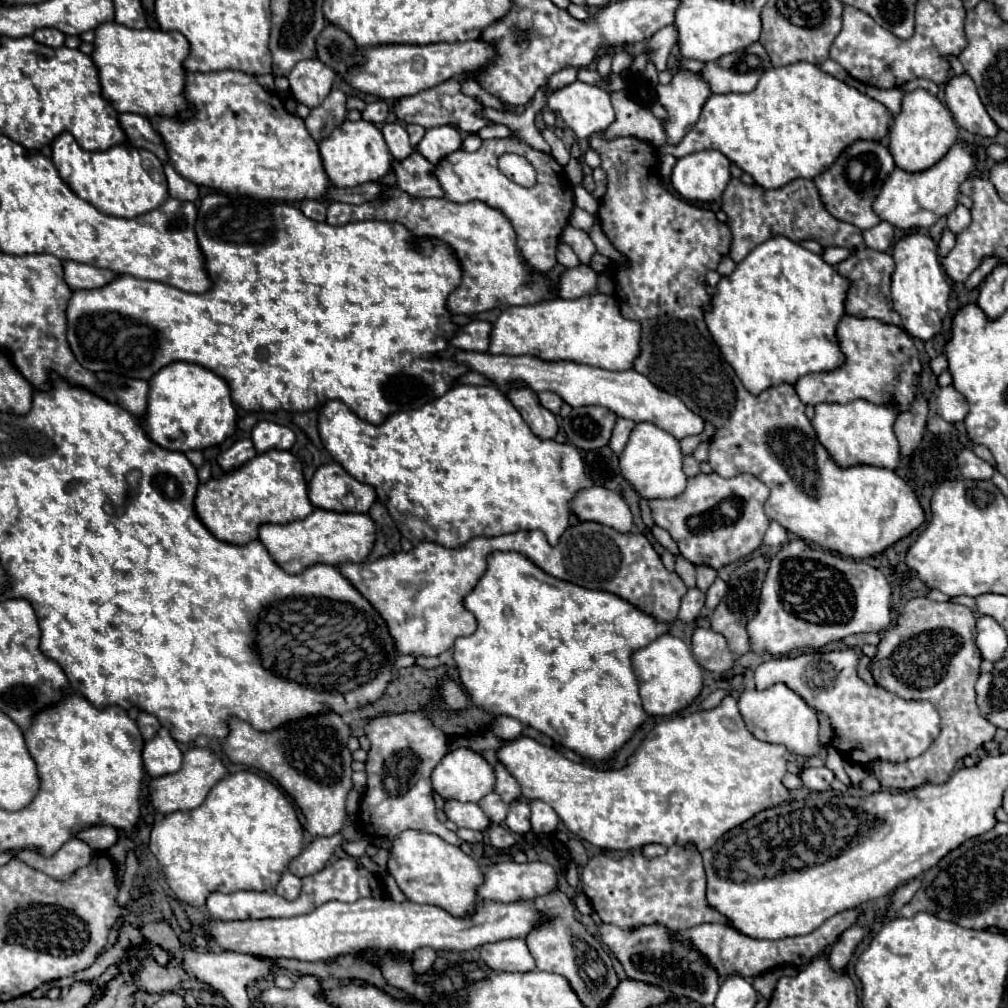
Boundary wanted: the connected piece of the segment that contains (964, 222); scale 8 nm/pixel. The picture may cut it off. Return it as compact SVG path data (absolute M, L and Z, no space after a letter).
M958 205L958 207L948 215L948 229L950 229L954 235L958 235L958 233L962 233L968 225L970 225L970 211L968 211L966 207Z

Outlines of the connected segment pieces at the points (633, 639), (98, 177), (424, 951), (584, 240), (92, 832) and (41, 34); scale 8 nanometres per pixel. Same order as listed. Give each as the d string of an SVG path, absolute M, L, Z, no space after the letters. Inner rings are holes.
M494 551L488 557L488 569L464 599L464 607L476 615L478 629L454 641L454 661L460 683L476 707L492 715L514 717L588 761L610 759L646 723L648 715L638 695L632 653L658 639L658 635L670 633L672 623L658 621L618 595L590 591L550 577L514 551Z
M60 133L52 143L52 163L56 165L60 177L70 185L70 189L92 203L98 211L114 217L138 217L154 207L160 207L168 197L166 177L162 171L162 161L154 153L132 145L116 145L106 151L84 151L70 133Z
M420 947L418 951L414 951L412 955L416 955L416 971L424 973L432 967L434 959L436 959L436 951L432 947Z
M568 225L562 231L560 239L566 241L574 249L574 253L578 255L578 259L580 259L582 265L590 265L592 255L596 253L596 247L594 247L594 243L592 243L592 239L590 239L590 235L586 231L580 231L580 229L574 229L574 227Z
M90 827L90 829L84 829L76 835L78 839L86 841L92 849L98 849L98 851L106 851L108 847L112 847L118 839L118 831L114 827Z
M44 27L44 29L38 29L32 37L36 37L38 43L42 45L48 45L48 47L62 47L64 45L64 39L66 35L58 29L52 29L52 27Z

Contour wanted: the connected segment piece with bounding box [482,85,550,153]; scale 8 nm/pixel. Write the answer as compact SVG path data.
M542 85L532 103L526 107L526 111L522 115L512 115L512 113L502 113L502 111L496 111L496 109L490 109L490 107L484 107L482 115L486 119L490 119L492 123L502 123L502 125L508 125L514 133L512 135L518 135L524 143L530 143L534 149L540 149L540 151L546 151L550 153L550 145L544 141L544 137L540 135L540 131L536 129L534 125L534 117L540 109L546 107L546 93L548 93L548 85Z

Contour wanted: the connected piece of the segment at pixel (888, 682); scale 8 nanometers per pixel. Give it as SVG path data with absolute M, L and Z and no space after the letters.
M918 597L918 599L910 599L902 611L902 615L898 617L896 627L888 629L882 643L878 645L878 653L874 657L872 663L872 675L878 681L878 685L882 685L884 689L904 697L904 699L926 699L930 703L934 703L938 707L938 713L942 717L942 731L940 737L928 747L928 751L924 751L922 755L908 759L906 763L876 763L874 771L870 771L882 787L900 787L900 789L914 789L922 783L946 783L946 779L952 775L956 763L964 757L974 753L984 741L992 741L996 735L996 727L986 721L984 717L980 717L980 709L976 705L976 679L980 675L980 663L982 663L982 655L980 649L976 645L976 617L974 613L964 607L964 605L956 605L956 603L938 603L938 601L930 601L926 597Z

